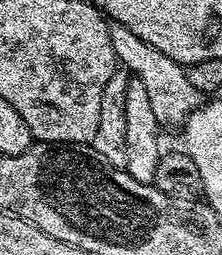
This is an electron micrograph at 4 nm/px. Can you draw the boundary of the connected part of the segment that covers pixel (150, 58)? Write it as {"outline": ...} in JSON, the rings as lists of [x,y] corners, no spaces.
{"outline":[[[112,23],[109,38],[113,42],[116,61],[122,67],[124,64],[129,70],[128,73],[132,77],[138,77],[142,85],[145,86],[150,108],[153,110],[159,125],[182,125],[189,114],[193,114],[205,103],[205,96],[197,90],[197,86],[189,86],[186,67],[178,64],[173,58],[161,54],[161,50],[141,42],[141,38],[137,38],[137,34],[133,34],[133,30]]]}

